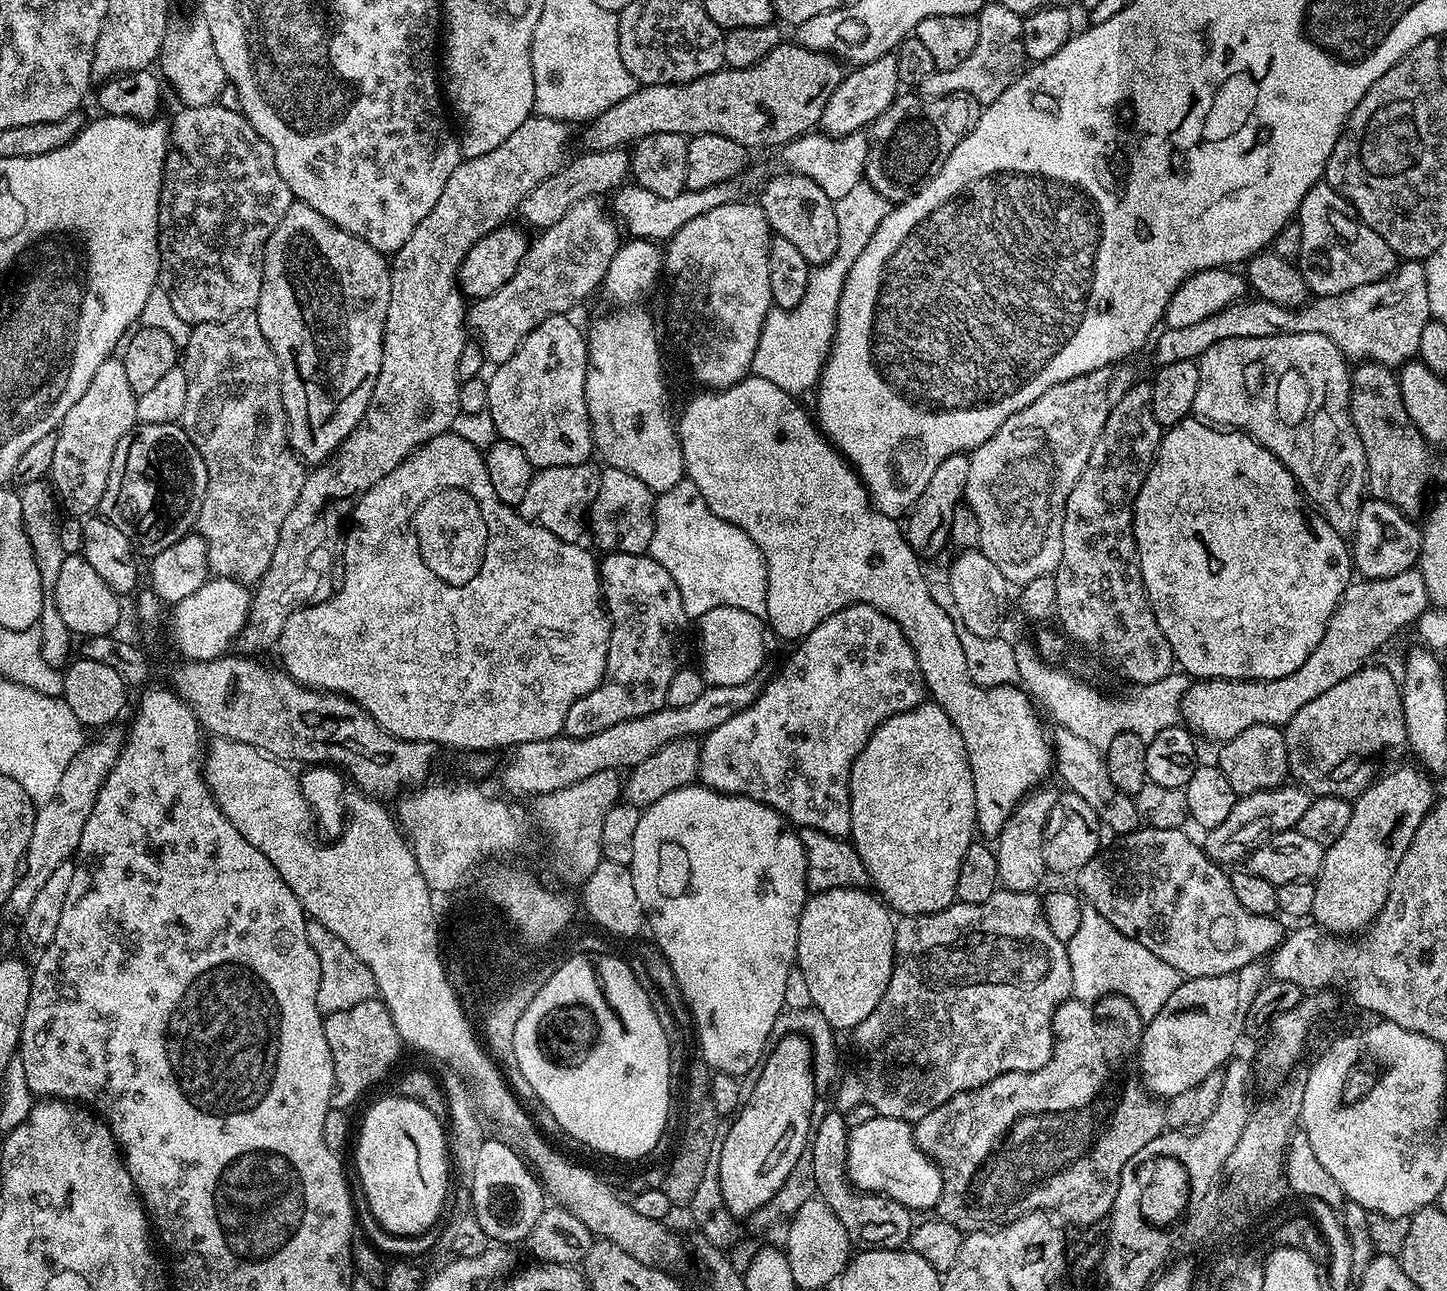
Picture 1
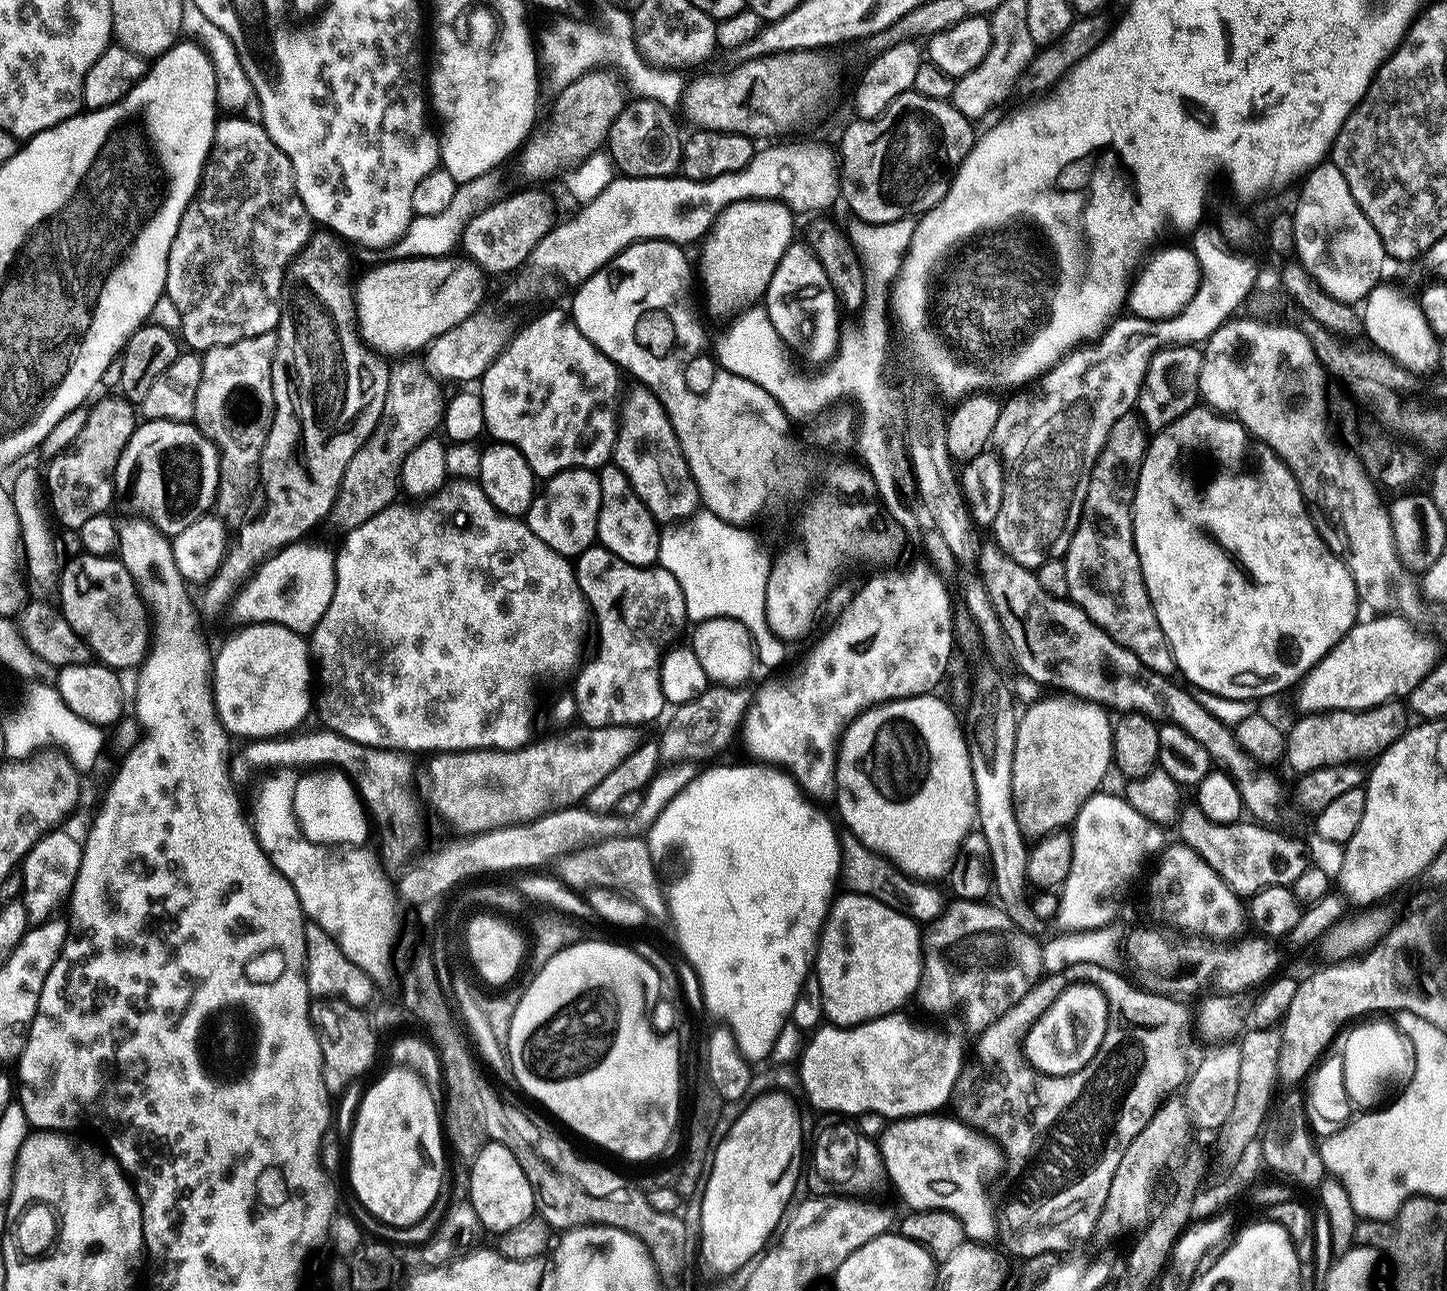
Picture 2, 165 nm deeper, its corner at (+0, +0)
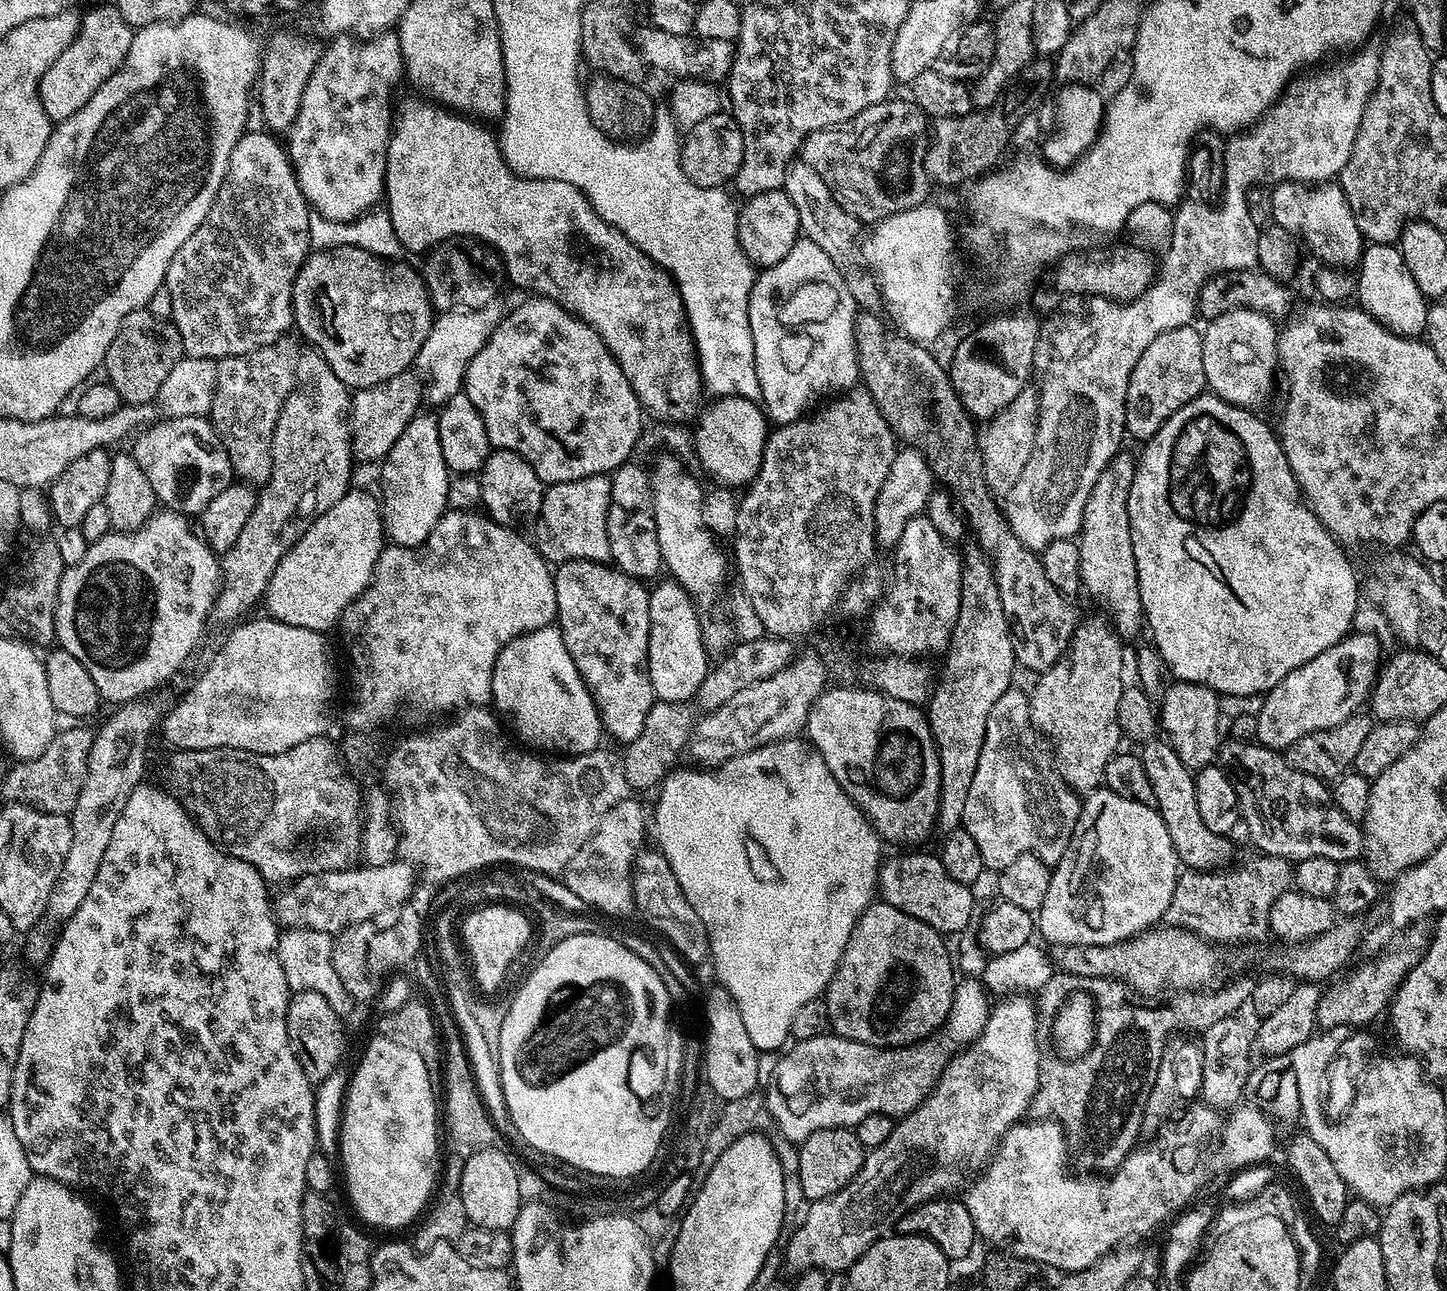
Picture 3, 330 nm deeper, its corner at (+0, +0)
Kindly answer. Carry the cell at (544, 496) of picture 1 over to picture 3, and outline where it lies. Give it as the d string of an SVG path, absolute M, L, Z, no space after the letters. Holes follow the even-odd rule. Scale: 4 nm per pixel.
M603 475L587 476L545 487L540 514L534 525L534 543L545 560L559 566L567 564L569 560L604 562L609 559L610 538L606 534L606 518L611 485L611 479Z

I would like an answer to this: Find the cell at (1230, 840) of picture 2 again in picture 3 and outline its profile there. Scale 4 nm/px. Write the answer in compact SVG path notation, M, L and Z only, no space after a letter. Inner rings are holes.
M1153 738L1141 748L1144 749L1139 749L1139 758L1154 786L1154 807L1166 826L1166 834L1170 834L1177 861L1188 870L1223 869L1223 864L1232 856L1232 844L1227 835L1210 830L1206 822L1202 822L1202 814L1198 814L1196 777L1193 769L1185 766L1182 758L1174 754L1167 739Z

